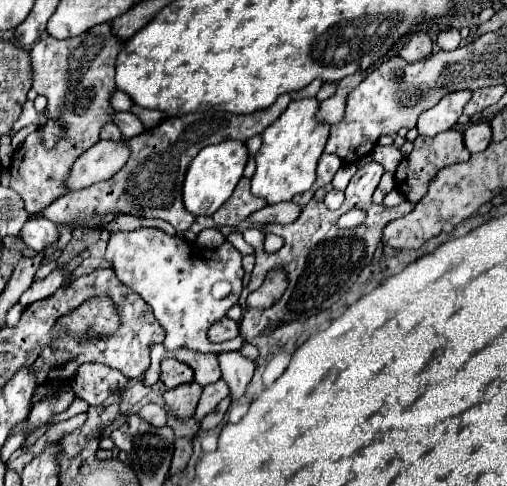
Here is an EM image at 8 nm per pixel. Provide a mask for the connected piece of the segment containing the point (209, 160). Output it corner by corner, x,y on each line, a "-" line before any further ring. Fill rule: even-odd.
225,141
219,145
207,145
199,151
199,155
191,161
187,175
185,175
185,185
183,185
183,201
185,207
195,207
187,209
193,215
213,215
233,193
237,187
239,179
243,177
243,169
249,161
249,149
245,143
235,143
235,141

